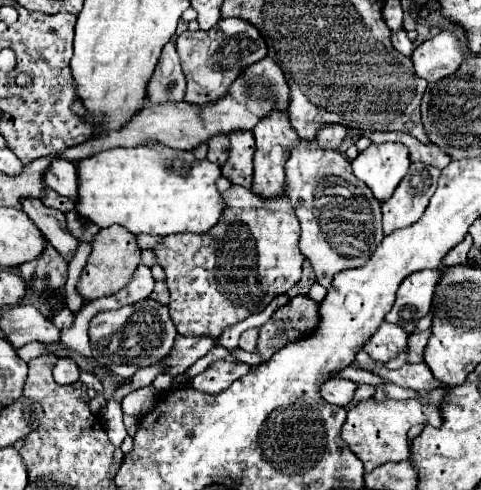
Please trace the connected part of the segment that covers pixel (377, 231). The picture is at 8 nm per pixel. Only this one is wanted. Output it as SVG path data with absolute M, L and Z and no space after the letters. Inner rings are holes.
M299 140L291 148L285 178L287 194L301 222L299 248L311 262L317 282L329 288L337 272L363 266L383 240L381 202L355 178L351 164L337 150L321 148L317 140ZM331 176L339 180L329 180Z

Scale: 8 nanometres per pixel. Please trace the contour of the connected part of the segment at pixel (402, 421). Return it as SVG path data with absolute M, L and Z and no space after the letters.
M439 386L425 396L409 398L409 400L383 400L383 402L377 402L373 398L363 400L353 410L347 412L341 438L361 458L365 472L371 472L373 468L385 462L407 460L411 456L411 450L407 446L407 430L415 424L429 424L439 428L443 422L441 404L445 400L445 394L447 394L447 388Z

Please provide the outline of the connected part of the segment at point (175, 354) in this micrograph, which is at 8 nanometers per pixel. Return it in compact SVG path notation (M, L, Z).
M177 336L171 354L165 358L171 364L171 374L183 374L183 368L195 364L201 356L205 356L217 344L211 336Z

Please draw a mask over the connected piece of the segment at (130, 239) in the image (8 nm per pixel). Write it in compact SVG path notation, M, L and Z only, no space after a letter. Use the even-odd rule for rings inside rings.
M123 226L101 228L101 230L95 234L91 246L93 246L93 250L91 250L89 260L87 260L87 264L85 264L83 272L81 272L79 282L77 282L77 292L79 292L87 302L97 300L97 298L101 298L101 296L115 294L117 290L121 290L121 288L129 282L133 270L141 264L141 258L139 258L141 248L137 246L135 236L133 236L131 232L127 232Z

